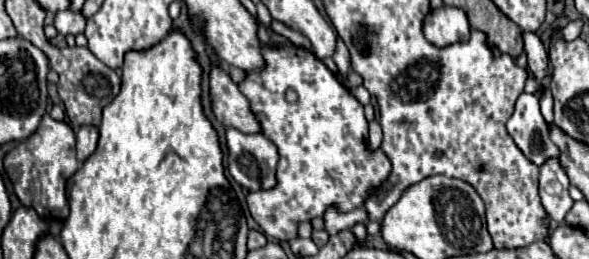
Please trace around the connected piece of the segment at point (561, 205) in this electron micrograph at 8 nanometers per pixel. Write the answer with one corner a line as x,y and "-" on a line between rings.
547,159
541,165
541,179
539,179
539,195
541,205
547,211
549,219
563,223
567,211
573,207
573,199
569,197
569,179
567,173
561,169
557,159

